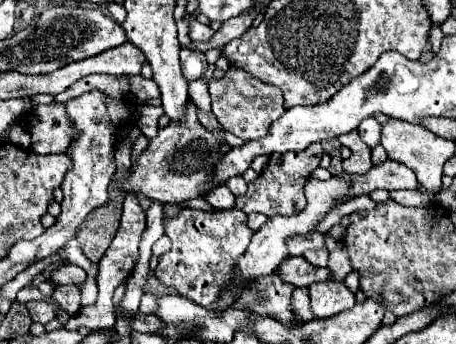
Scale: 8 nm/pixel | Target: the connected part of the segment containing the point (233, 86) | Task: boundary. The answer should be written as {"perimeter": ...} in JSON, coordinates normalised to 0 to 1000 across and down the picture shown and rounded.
{"perimeter":[[[500,201],[487,230],[465,230],[456,253],[465,282],[465,328],[474,334],[478,358],[518,398],[531,398],[535,410],[579,398],[592,363],[623,328],[618,265],[601,247],[583,247],[548,224],[526,201]]]}

